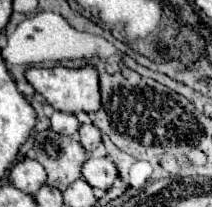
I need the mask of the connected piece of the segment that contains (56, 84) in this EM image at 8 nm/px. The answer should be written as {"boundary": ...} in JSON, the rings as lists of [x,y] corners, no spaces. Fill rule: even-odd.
{"boundary":[[[90,65],[80,67],[80,69],[66,69],[66,67],[54,67],[54,69],[30,67],[26,71],[26,79],[58,111],[66,111],[66,113],[86,111],[86,113],[90,113],[90,111],[98,111],[100,109],[98,71],[94,67],[90,67]]]}

